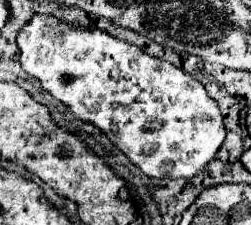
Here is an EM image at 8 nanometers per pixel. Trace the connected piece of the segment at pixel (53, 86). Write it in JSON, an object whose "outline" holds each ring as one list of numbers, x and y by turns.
{"outline":[[35,16,29,24,25,24,25,26,21,28,21,32,19,32,17,37,17,46,21,52,19,58,21,68,23,68,31,78,35,78,35,80,41,84,41,88,47,90,57,102,65,104,65,106,69,108,69,112,71,112,77,120,89,122,89,124,97,126,97,128,99,128,103,134,107,134,109,138,117,140,117,142,111,142,111,144,113,144,119,152,123,152,123,154,131,160,131,164,135,164,135,166,137,166,145,176,149,176,149,178,157,178,157,180,161,180,161,178,193,178,201,168,205,168,205,166,213,160,213,156,217,154,219,146,221,146,223,140,225,140,225,126,223,126,223,116,221,116,221,112,219,112,219,106,217,106,217,102,215,102,213,98,207,96,207,92,205,92,205,88,203,88,201,82,197,82,197,80,195,80,193,76,189,76,187,72,179,70,179,68,173,66,171,62,165,62,165,60,147,56,141,48,131,46,131,44,127,44,127,42,123,42,123,40,117,40,117,38,109,36,107,32,93,30,93,28,83,28,83,26,71,26,71,24,67,24,67,22,59,22,59,20,49,18,49,16]]}

